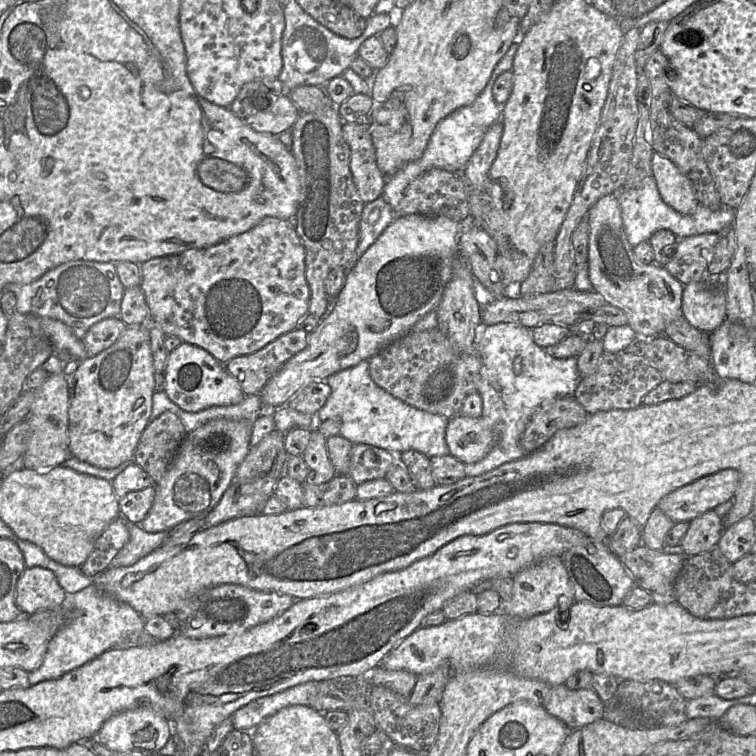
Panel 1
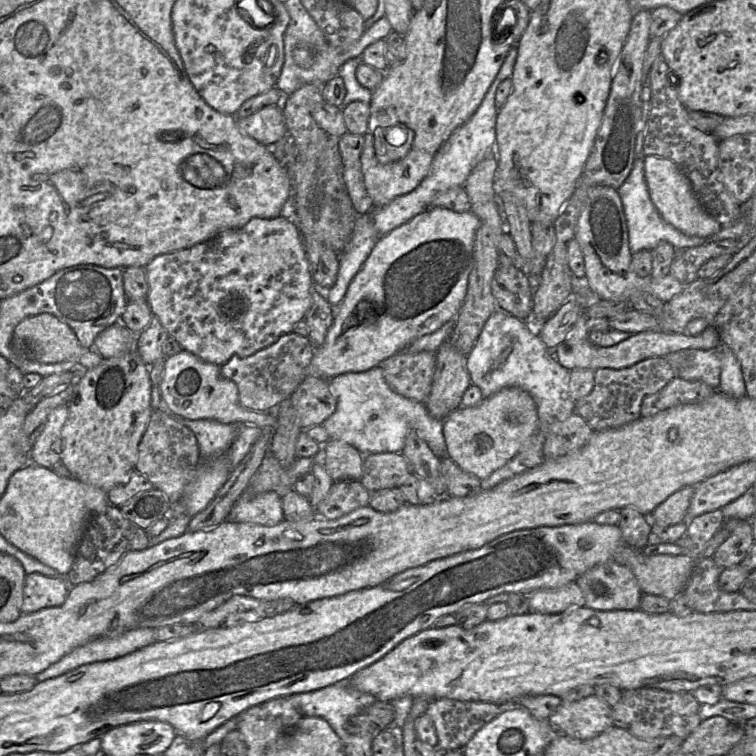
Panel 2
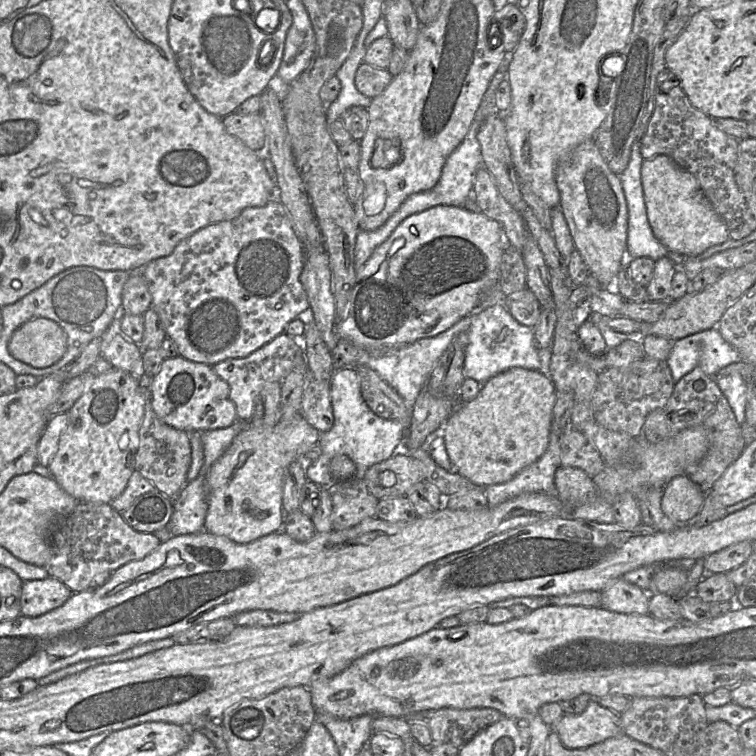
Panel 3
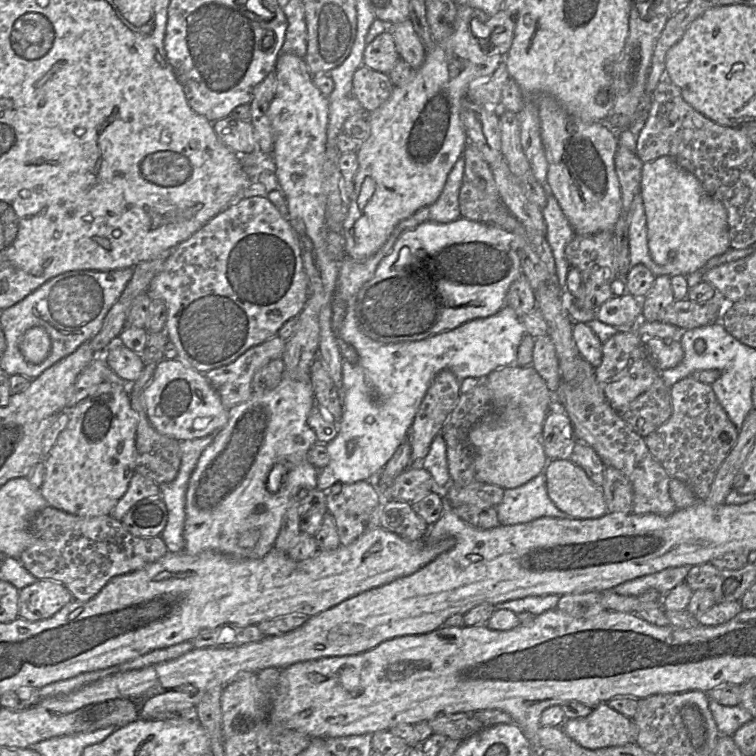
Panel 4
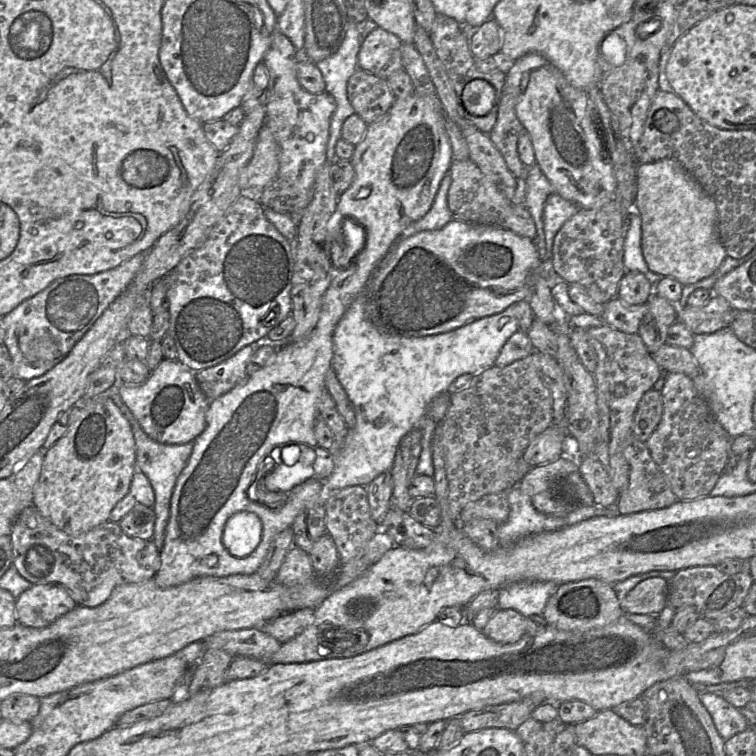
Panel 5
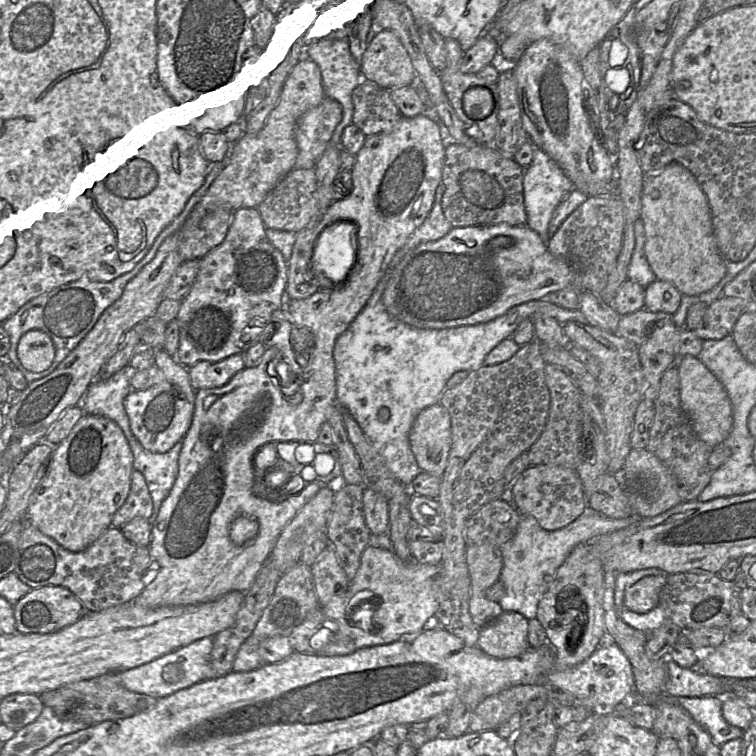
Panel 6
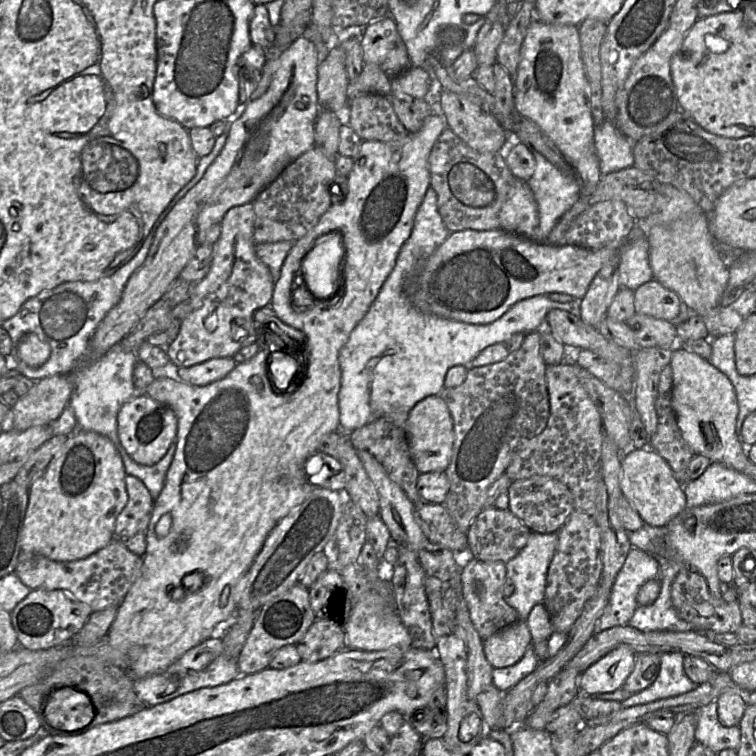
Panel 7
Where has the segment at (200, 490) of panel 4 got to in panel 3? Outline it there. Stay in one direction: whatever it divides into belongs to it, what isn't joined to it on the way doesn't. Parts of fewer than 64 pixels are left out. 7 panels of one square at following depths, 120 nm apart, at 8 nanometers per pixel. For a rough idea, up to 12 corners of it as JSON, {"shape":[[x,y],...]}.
{"shape":[[298,415],[247,422],[209,471],[203,530],[284,525],[287,467],[319,443]]}

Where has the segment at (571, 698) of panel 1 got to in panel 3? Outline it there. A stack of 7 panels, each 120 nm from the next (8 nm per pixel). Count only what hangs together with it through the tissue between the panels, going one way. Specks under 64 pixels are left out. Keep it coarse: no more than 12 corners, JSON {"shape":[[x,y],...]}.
{"shape":[[591,699],[550,726],[569,749],[622,735],[620,715]]}

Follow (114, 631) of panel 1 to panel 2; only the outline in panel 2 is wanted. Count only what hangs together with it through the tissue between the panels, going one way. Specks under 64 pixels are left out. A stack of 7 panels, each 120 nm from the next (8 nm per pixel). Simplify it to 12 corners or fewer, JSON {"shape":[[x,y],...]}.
{"shape":[[152,628],[98,637],[35,678],[56,678],[82,665],[122,657],[155,641]]}

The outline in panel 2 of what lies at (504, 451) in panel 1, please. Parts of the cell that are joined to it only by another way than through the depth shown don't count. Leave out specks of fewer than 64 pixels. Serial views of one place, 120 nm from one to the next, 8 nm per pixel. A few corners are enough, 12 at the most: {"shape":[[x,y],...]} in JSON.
{"shape":[[497,309],[467,355],[488,398],[519,387],[539,425],[482,491],[540,466],[550,428],[576,408],[570,372],[522,321]]}

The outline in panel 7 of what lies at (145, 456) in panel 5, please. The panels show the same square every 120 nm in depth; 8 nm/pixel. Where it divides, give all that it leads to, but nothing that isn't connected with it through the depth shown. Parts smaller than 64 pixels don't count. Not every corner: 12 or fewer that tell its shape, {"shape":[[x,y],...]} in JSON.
{"shape":[[175,440],[152,466],[136,463],[118,447],[126,475],[140,479],[155,501],[176,451]]}

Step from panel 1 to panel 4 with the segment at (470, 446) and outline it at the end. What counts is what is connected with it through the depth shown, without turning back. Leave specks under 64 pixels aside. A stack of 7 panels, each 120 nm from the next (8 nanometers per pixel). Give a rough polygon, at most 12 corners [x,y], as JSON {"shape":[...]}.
{"shape":[[533,366],[481,381],[495,409],[468,433],[477,481],[517,488],[545,466],[554,395]]}

